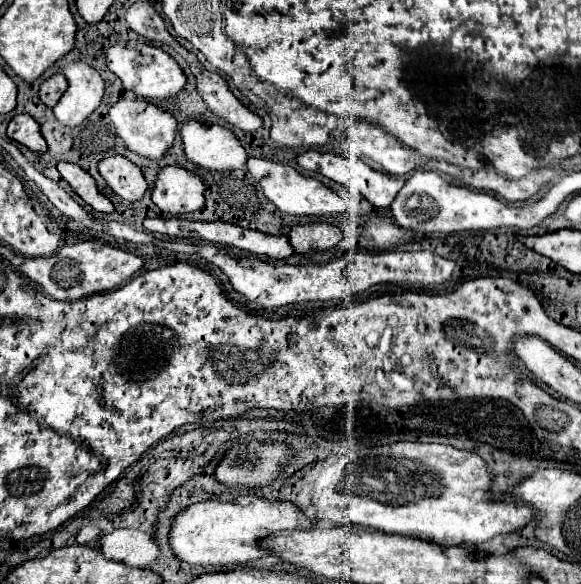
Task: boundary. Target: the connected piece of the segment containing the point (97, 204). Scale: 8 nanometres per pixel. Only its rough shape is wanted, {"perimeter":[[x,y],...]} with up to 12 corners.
{"perimeter":[[58,162],[58,172],[88,206],[106,214],[112,202],[78,164]]}

